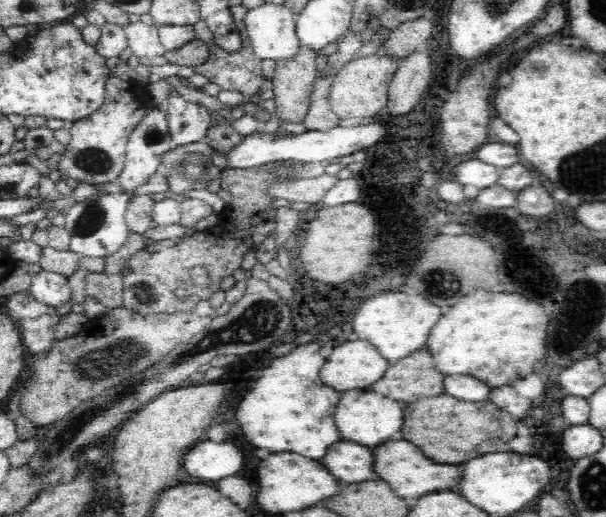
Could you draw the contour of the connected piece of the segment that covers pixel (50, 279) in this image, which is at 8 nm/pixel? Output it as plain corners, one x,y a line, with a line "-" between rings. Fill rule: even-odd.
40,271
34,274
30,293
41,303
49,306
62,306
71,302
71,286
62,274

